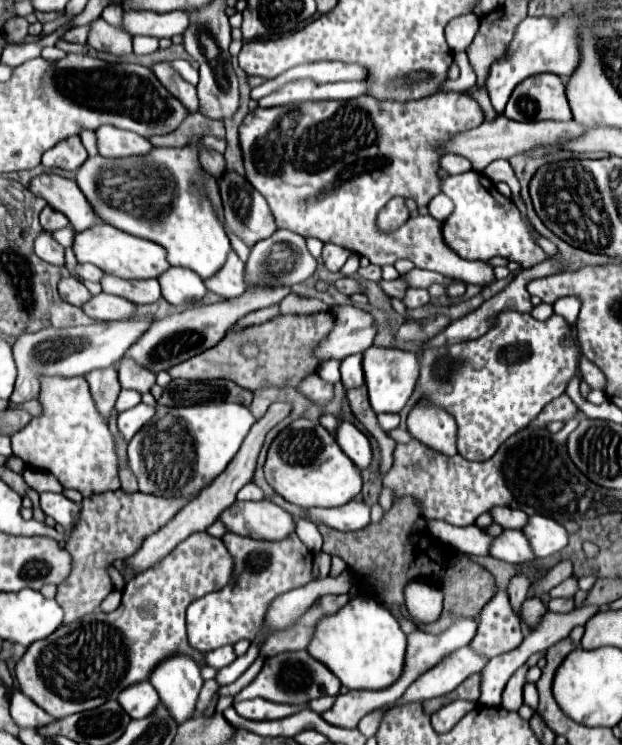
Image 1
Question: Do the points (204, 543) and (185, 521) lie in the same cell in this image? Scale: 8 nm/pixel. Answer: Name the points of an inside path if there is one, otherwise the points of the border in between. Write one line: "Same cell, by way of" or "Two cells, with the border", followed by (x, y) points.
Two cells, with the border (137, 573), (146, 571), (150, 566), (163, 560), (168, 554), (172, 553), (174, 548), (177, 548), (192, 534), (206, 531)

